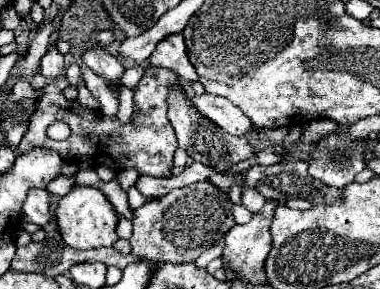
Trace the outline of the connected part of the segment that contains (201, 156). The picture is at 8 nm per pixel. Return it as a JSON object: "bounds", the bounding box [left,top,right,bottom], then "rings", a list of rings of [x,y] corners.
{"bounds":[168,92,256,172],"rings":[[[172,92],[170,96],[170,110],[168,110],[168,118],[172,122],[172,128],[176,132],[178,144],[180,148],[184,148],[192,160],[196,162],[204,162],[206,166],[214,168],[216,172],[228,172],[234,164],[242,162],[242,160],[250,160],[256,156],[254,146],[246,140],[246,138],[238,138],[232,136],[228,132],[224,132],[222,128],[214,126],[208,118],[202,118],[194,106],[190,106],[190,100],[180,96],[178,92]]]}

